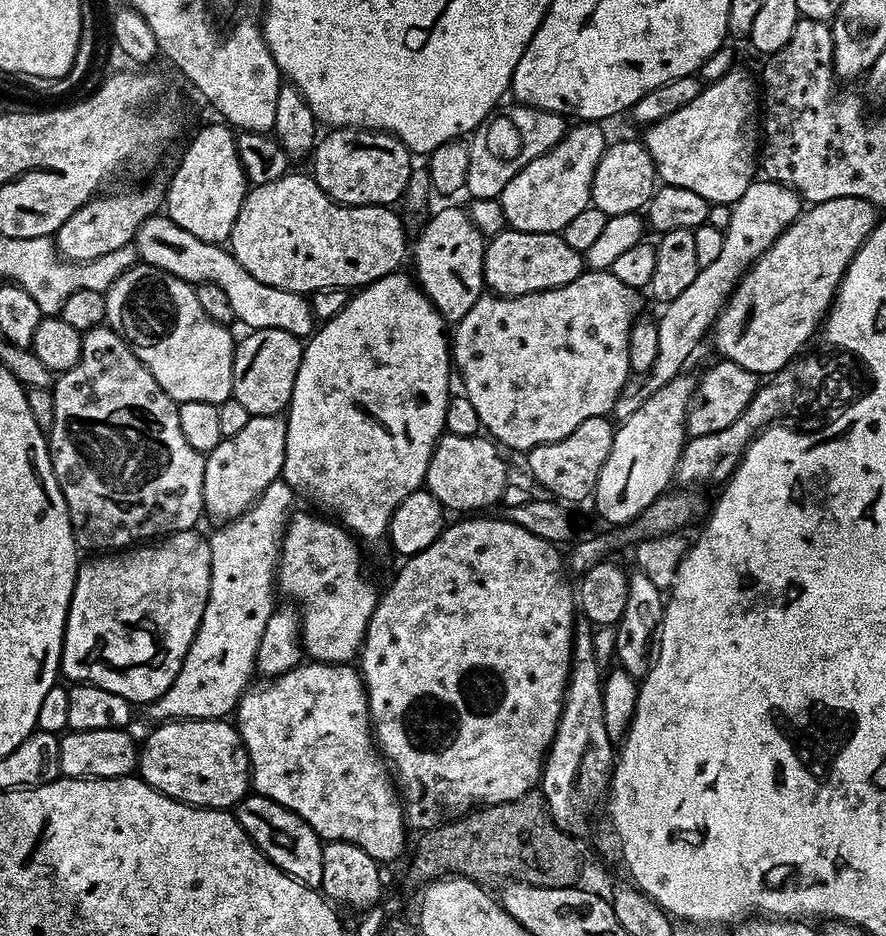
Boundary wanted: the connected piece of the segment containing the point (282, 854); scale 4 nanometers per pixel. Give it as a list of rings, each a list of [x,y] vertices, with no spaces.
[[[249,794],[234,809],[236,821],[244,828],[244,833],[256,843],[260,853],[274,866],[278,866],[288,876],[293,876],[308,888],[319,889],[322,882],[322,841],[316,831],[298,814],[286,810],[278,802],[265,796]]]

